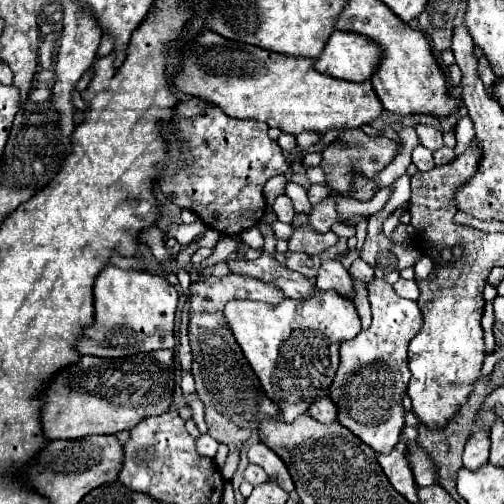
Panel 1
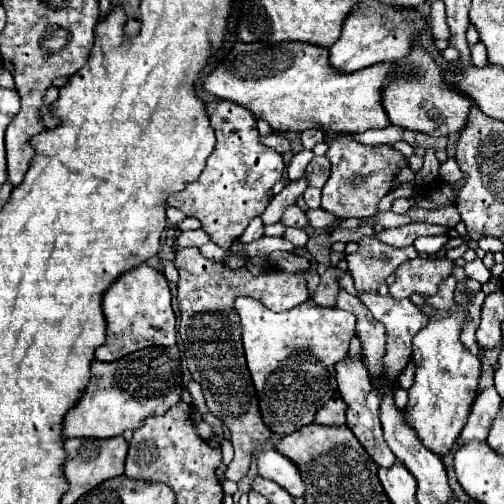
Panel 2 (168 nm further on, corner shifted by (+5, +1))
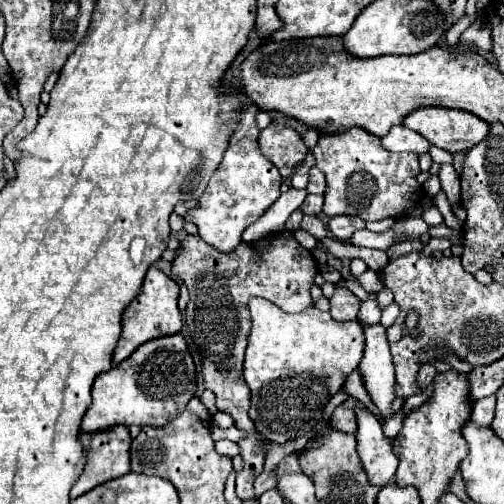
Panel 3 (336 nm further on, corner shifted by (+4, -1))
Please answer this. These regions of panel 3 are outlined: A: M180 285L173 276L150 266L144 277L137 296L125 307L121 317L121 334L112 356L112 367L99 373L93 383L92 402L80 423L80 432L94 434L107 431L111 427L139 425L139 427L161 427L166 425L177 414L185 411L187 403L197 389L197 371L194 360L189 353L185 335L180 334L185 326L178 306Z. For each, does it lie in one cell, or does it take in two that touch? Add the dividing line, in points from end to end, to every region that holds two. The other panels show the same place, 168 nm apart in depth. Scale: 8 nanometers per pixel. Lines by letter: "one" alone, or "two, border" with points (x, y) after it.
A: two, border (179, 333), (176, 332), (167, 336), (152, 338), (141, 344), (121, 362), (112, 366)

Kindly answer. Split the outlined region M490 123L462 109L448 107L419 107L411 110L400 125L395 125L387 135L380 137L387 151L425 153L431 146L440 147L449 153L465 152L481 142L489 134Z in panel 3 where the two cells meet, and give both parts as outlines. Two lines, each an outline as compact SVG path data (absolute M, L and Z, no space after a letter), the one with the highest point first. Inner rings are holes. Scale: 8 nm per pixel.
M436 106L419 107L411 110L411 113L403 118L402 125L407 129L416 131L418 135L427 139L432 146L440 147L440 149L452 154L459 151L465 152L468 148L481 142L489 134L490 129L490 123L479 119L473 113L462 109Z
M402 124L395 125L387 135L380 137L381 145L387 151L425 153L432 146L427 139Z

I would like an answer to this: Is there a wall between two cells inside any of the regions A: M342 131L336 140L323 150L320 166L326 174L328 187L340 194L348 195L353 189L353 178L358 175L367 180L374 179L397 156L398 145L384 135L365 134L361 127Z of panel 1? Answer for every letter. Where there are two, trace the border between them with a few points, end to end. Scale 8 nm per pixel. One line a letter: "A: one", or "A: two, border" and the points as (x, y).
A: one

